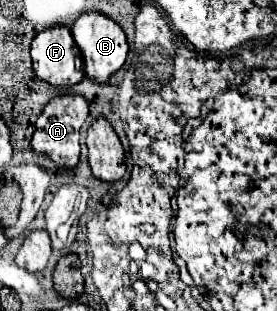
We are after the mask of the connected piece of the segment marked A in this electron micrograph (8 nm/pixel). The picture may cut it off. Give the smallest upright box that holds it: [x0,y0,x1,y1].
[32,95,88,167]

